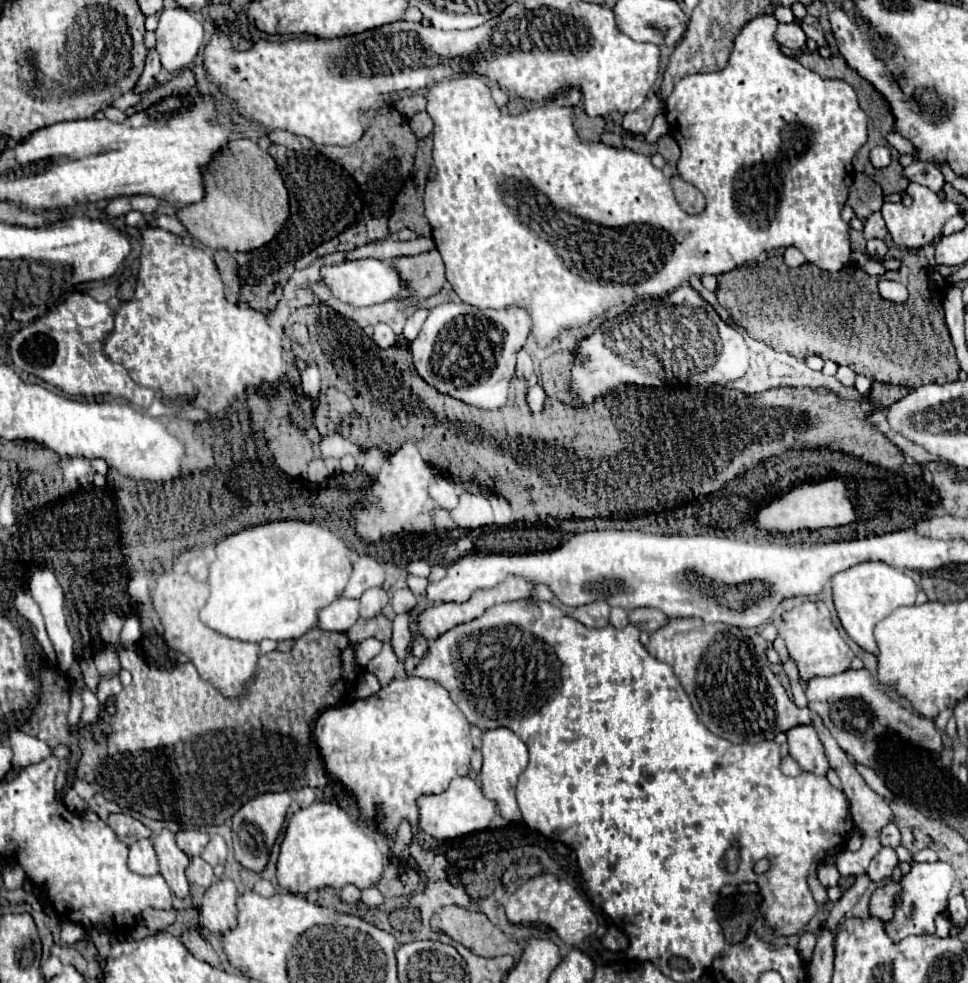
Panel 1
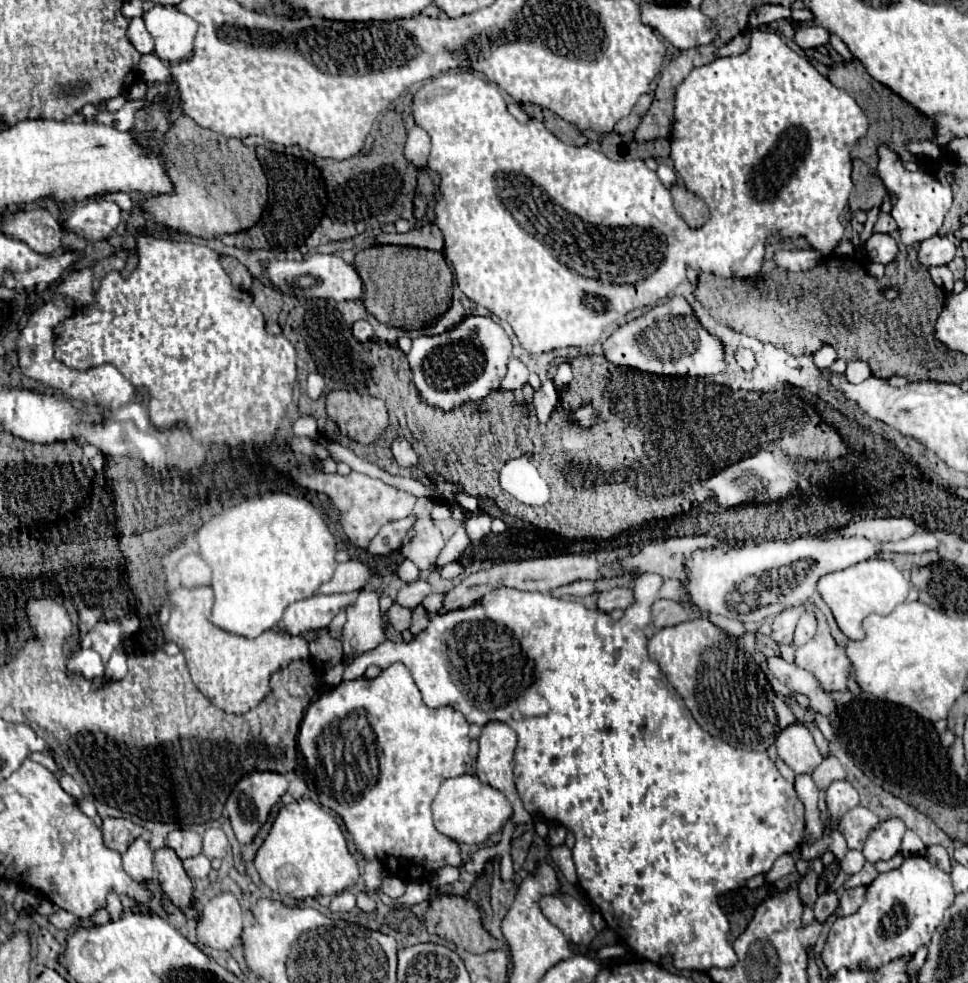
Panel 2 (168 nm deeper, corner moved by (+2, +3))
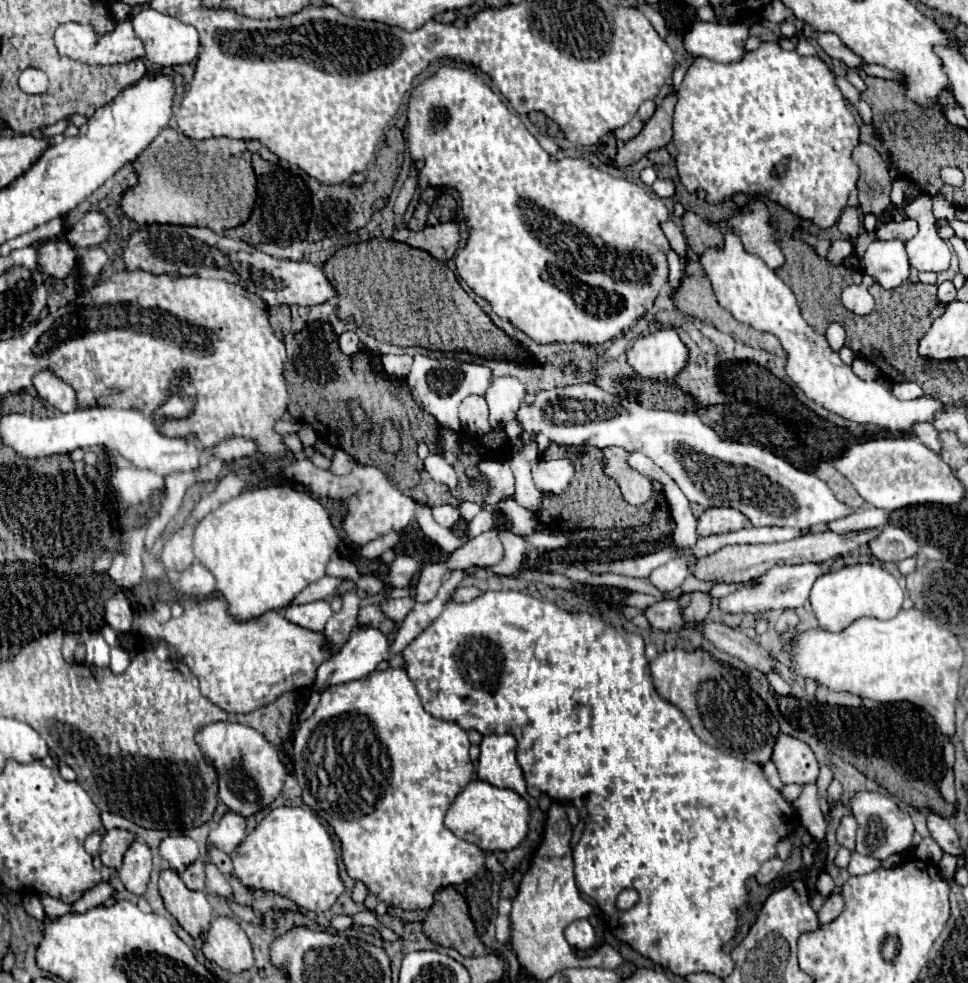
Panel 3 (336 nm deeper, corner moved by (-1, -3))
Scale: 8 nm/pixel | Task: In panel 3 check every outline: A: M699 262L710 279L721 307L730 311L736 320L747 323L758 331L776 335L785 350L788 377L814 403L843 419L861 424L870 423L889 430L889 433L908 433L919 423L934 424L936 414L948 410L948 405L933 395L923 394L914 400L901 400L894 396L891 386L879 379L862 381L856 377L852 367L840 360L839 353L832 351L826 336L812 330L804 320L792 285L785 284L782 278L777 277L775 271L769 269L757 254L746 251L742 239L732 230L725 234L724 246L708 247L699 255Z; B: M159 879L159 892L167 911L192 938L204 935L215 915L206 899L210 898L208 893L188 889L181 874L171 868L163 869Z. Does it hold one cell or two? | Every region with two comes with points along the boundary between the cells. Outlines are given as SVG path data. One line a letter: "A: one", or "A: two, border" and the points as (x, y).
A: one
B: one

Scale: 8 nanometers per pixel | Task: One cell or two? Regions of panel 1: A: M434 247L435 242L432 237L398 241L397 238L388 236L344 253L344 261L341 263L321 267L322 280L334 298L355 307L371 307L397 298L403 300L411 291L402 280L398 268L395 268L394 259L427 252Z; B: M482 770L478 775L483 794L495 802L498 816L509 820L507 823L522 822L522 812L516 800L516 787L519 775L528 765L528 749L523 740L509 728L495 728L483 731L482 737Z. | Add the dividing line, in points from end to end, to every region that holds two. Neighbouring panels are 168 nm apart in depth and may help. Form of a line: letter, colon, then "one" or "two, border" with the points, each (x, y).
A: two, border (393, 260), (367, 257), (344, 261)
B: one

